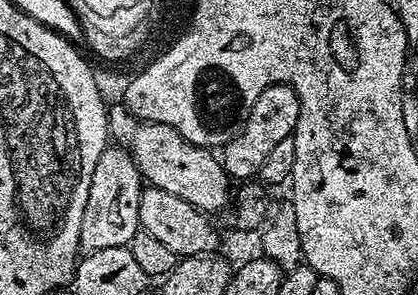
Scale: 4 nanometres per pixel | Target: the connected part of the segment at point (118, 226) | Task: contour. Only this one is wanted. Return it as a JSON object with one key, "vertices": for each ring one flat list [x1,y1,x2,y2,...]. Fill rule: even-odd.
{"vertices":[[118,144,108,145,96,163,87,205,84,206,80,227,80,244,84,253,122,248,129,244,141,228,138,214,144,189,137,163,128,149]]}

